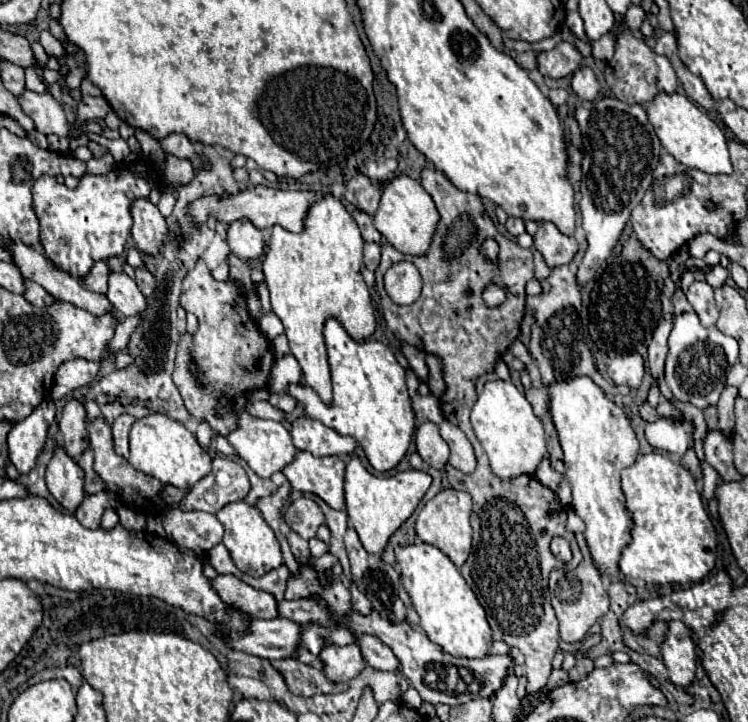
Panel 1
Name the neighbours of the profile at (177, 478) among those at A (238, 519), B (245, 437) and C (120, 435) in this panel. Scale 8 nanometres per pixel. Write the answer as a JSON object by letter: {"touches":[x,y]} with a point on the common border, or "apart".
{"A":"apart","B":"apart","C":{"touches":[128,438]}}

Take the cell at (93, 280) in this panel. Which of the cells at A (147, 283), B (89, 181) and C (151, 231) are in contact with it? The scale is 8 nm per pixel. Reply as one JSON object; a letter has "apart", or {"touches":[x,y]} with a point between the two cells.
{"A":"apart","B":{"touches":[91,267]},"C":"apart"}

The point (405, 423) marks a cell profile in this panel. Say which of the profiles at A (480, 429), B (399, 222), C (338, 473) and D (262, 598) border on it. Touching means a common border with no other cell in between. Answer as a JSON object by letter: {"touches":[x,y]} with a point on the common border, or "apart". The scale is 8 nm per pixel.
{"A":"apart","B":"apart","C":"apart","D":"apart"}

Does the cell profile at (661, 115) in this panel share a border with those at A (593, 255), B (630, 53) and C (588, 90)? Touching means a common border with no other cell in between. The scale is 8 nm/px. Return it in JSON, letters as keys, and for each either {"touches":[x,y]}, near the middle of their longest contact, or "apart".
{"A":{"touches":[653,129]},"B":{"touches":[658,93]},"C":"apart"}

